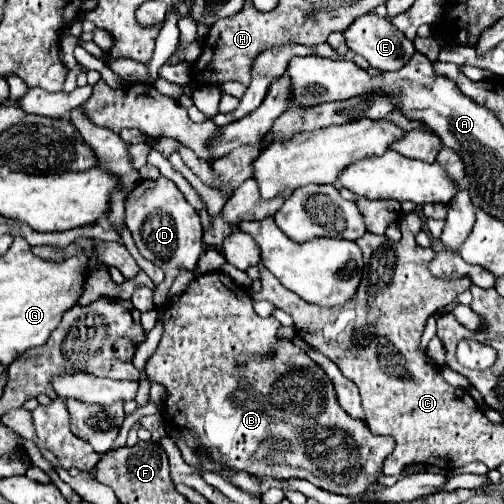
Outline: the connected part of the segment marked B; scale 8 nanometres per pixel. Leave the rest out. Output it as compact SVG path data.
M212 272L212 274L204 274L198 276L188 290L172 304L164 306L162 310L164 314L164 332L162 332L162 340L156 348L156 352L152 354L152 358L146 362L146 376L150 382L158 382L162 386L166 386L168 398L164 402L164 412L168 412L168 418L172 420L172 424L176 428L190 428L202 448L206 450L206 454L214 460L214 462L222 462L224 466L232 468L232 470L244 470L248 474L254 474L258 478L264 476L272 476L272 478L304 478L308 482L312 482L314 486L332 492L332 494L344 494L344 496L360 496L362 492L366 492L366 488L378 480L380 470L382 470L382 462L386 460L386 456L394 450L394 440L390 436L374 436L364 420L356 420L352 416L348 416L338 400L336 400L336 390L332 388L332 382L328 380L328 376L324 376L324 370L320 366L316 366L314 360L308 360L308 354L302 348L296 348L290 340L280 340L276 336L280 322L272 316L268 318L260 318L254 308L252 308L252 298L248 296L248 292L244 288L240 288L230 276L222 274L222 272Z

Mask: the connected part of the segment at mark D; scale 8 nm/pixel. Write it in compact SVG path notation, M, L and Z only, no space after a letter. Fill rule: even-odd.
M168 178L158 180L142 180L126 198L126 226L132 232L138 252L154 262L156 266L164 268L166 280L174 280L176 268L194 270L198 256L204 250L202 242L202 224L198 212L186 202L184 194L176 188L176 184Z

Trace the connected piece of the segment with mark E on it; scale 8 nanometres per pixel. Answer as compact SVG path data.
M368 12L368 14L356 18L354 24L348 26L344 36L346 36L348 48L352 52L364 56L370 62L372 68L378 68L378 70L384 70L384 72L400 70L410 60L410 56L414 54L414 44L396 26L392 26L390 20L380 18L374 12Z

